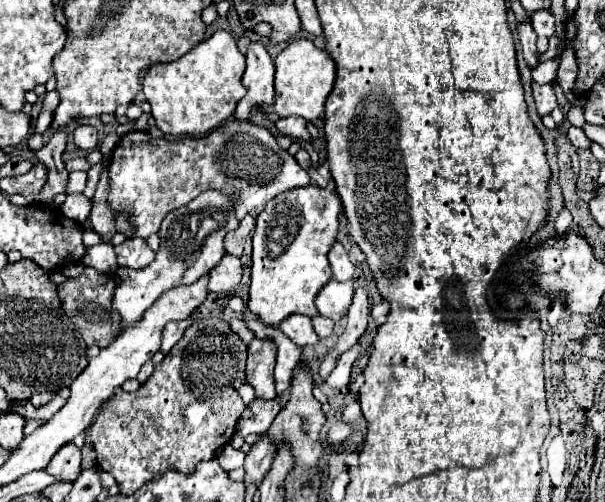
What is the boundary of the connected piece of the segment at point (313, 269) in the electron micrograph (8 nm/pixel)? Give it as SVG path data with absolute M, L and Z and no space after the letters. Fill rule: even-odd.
M308 185L282 193L276 201L266 205L260 217L256 217L248 309L262 323L278 327L294 313L306 317L318 315L314 299L332 279L326 255L336 241L340 211L342 205L336 193Z

